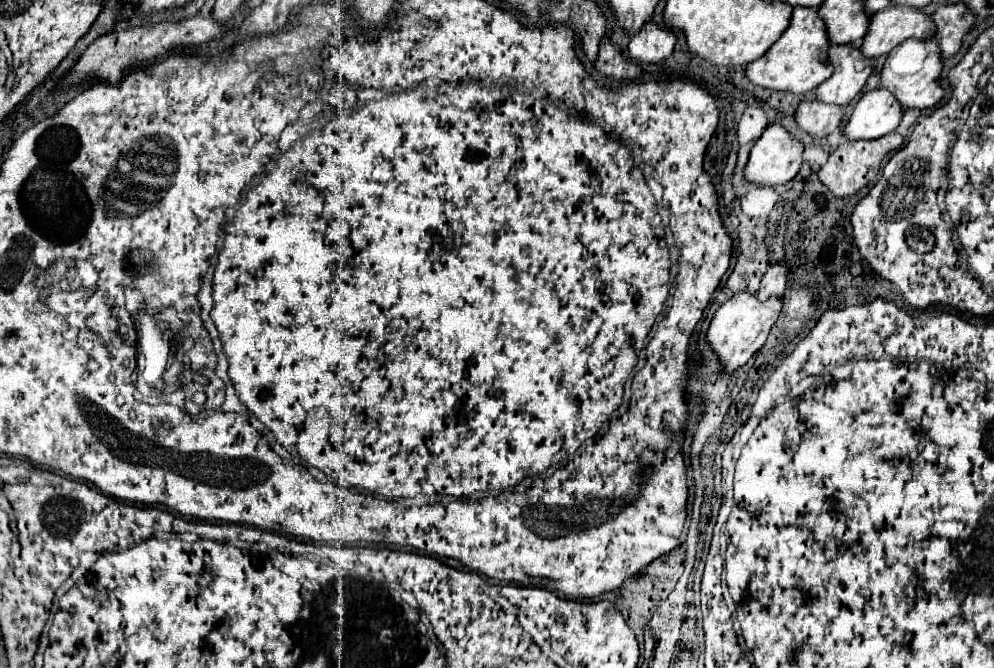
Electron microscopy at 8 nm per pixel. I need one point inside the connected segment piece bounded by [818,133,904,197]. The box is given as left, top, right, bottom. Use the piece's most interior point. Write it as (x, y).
(855, 164)

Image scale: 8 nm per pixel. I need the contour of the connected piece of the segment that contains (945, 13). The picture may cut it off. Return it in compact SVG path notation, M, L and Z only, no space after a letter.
M952 3L938 7L932 15L932 21L936 23L936 43L944 57L952 57L958 53L962 37L968 33L968 29L974 23L974 15L966 9L964 3Z

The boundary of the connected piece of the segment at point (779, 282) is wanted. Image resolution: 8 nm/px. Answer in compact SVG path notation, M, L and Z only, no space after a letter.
M778 261L776 265L770 265L766 275L762 277L760 289L756 293L758 299L766 301L770 297L784 297L784 287L786 287L786 273L784 273L784 261Z

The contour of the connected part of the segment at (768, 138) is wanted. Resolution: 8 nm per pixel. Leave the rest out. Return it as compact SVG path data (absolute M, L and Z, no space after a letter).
M770 125L752 147L744 167L744 181L758 185L780 185L796 177L804 145L790 137L782 125Z

